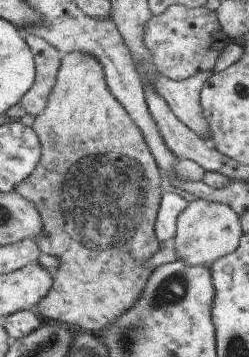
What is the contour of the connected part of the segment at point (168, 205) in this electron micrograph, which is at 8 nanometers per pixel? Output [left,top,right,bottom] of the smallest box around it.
[156,193,190,241]

